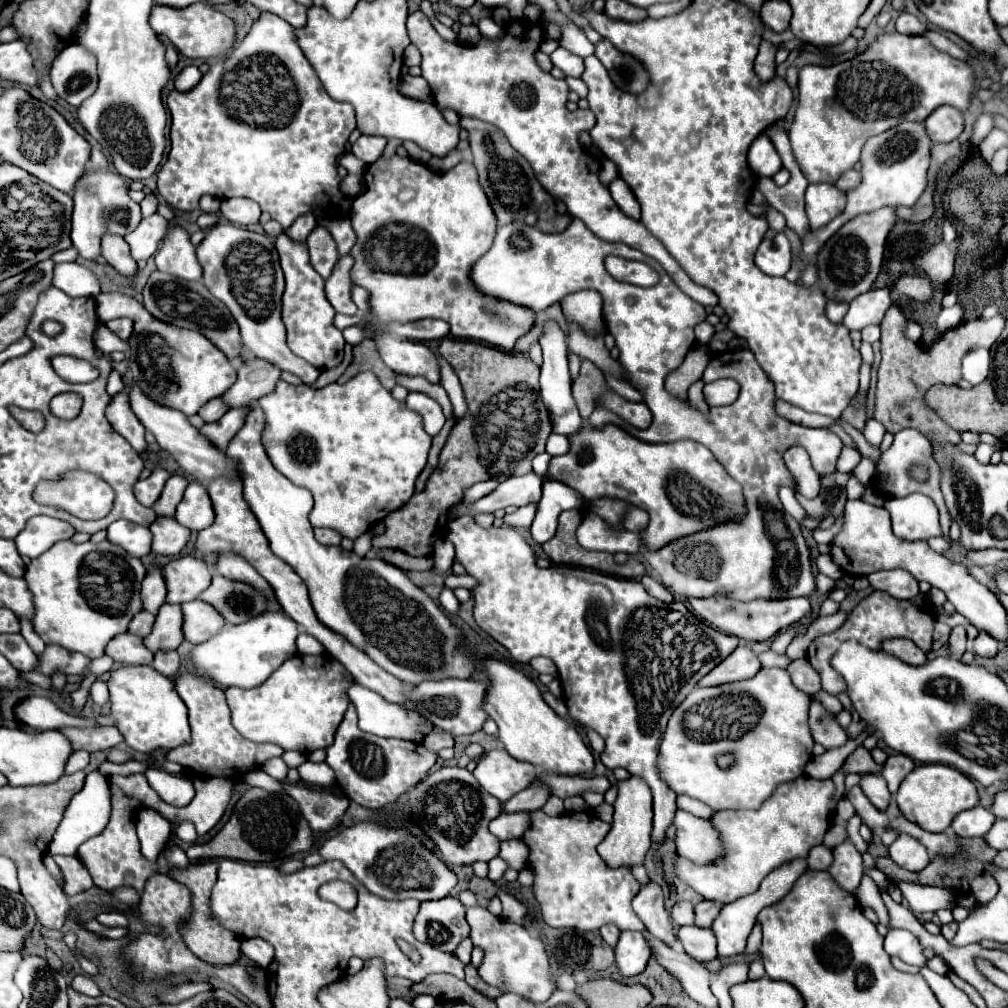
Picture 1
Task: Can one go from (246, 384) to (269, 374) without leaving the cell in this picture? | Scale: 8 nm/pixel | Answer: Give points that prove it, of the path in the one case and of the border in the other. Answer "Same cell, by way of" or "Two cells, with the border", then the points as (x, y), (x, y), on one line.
Same cell, by way of (248, 390)

